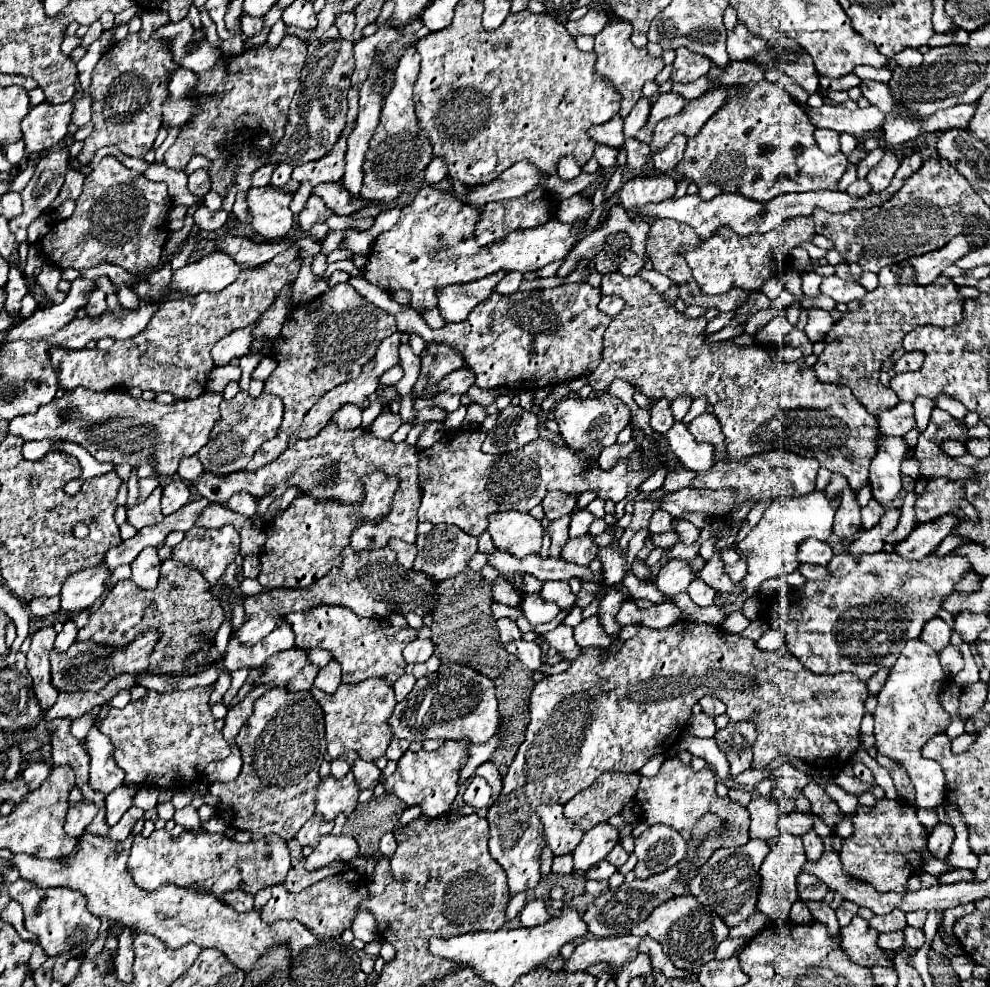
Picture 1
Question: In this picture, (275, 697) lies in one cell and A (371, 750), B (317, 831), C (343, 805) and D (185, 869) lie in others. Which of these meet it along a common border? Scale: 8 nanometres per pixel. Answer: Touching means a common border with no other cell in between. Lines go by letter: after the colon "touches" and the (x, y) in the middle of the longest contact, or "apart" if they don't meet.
A: touches (323, 719)
B: touches (303, 824)
C: touches (316, 795)
D: touches (269, 834)

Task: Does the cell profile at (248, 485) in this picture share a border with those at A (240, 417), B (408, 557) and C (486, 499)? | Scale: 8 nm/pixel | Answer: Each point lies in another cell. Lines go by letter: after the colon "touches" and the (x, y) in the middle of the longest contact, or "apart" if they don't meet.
A: touches (223, 473)
B: touches (400, 539)
C: touches (418, 484)

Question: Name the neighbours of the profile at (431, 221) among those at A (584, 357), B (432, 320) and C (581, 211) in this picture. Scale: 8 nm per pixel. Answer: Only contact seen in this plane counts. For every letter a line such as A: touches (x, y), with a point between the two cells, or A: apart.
A: touches (376, 285)
B: touches (427, 308)
C: touches (562, 221)

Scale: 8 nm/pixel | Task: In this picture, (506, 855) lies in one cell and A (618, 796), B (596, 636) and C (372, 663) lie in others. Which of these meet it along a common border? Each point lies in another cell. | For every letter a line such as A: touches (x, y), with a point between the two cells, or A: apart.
A: touches (597, 778)
B: touches (594, 646)
C: apart

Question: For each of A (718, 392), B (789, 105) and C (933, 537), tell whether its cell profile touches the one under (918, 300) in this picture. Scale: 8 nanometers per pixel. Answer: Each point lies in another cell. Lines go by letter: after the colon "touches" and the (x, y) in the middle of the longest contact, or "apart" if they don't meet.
A: touches (849, 389)
B: apart
C: apart

